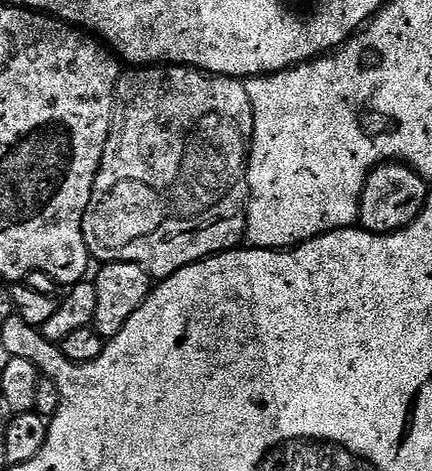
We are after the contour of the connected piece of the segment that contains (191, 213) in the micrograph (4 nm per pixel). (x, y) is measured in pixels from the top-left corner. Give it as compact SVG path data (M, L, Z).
M183 64L132 66L121 71L120 80L116 83L116 105L112 111L112 125L106 150L102 154L100 169L94 178L90 206L86 206L82 222L82 234L86 238L89 257L104 264L137 264L142 266L142 270L146 270L149 276L161 282L170 274L194 262L241 247L248 225L248 153L252 147L253 130L252 103L250 94L246 94L246 83L243 79L234 76L214 76L198 68L186 68Z

